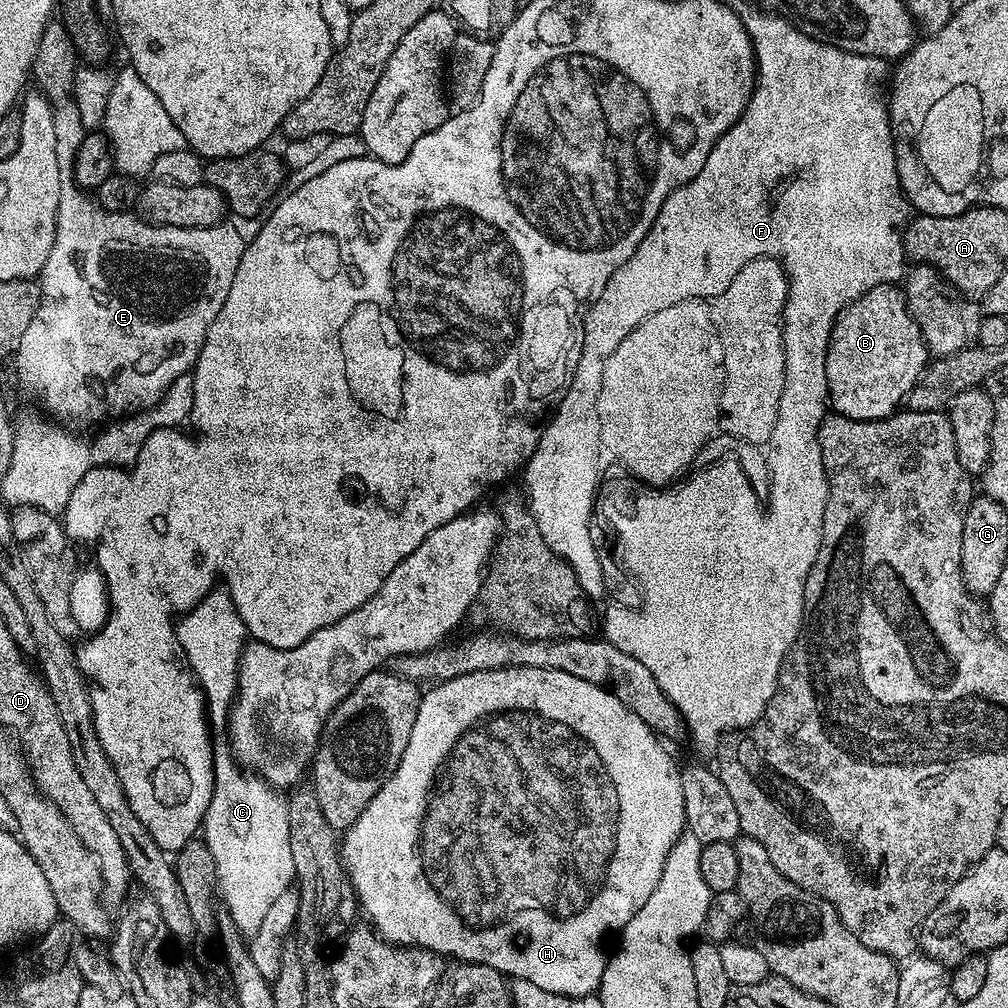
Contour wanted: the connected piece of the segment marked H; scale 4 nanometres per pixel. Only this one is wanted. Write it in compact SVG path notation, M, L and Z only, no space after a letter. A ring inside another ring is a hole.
M495 668L489 672L471 672L465 676L459 676L453 680L445 680L437 683L429 692L425 691L420 697L418 706L418 718L414 718L414 730L410 730L410 742L398 762L398 766L392 771L391 776L381 784L380 789L374 794L374 798L362 810L355 824L347 829L342 836L342 861L346 873L347 883L356 891L360 904L368 914L371 927L388 943L393 945L415 946L426 948L430 951L439 952L445 958L451 958L456 962L465 964L485 964L494 970L504 973L505 977L518 980L529 980L536 986L542 986L544 990L560 993L563 996L591 996L599 989L600 979L604 973L606 952L600 949L600 939L604 932L619 933L646 906L646 898L654 894L654 886L658 886L658 878L662 878L662 870L666 866L667 855L671 853L676 841L685 835L686 827L684 820L682 782L678 764L672 761L672 756L663 748L665 745L658 739L656 733L634 714L619 700L613 692L609 692L600 684L586 682L586 678L574 678L574 674L566 674L566 670L550 670L549 668Z

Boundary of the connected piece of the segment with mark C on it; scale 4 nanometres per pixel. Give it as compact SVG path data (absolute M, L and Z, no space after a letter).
M227 747L215 749L212 771L216 774L216 782L212 785L210 806L204 815L202 839L208 844L210 853L214 856L219 899L221 901L224 899L224 904L228 907L225 908L227 915L234 918L234 926L238 926L244 937L251 938L255 936L258 926L266 918L266 909L274 902L274 898L289 891L296 880L294 859L290 855L288 801L271 784L245 775Z

